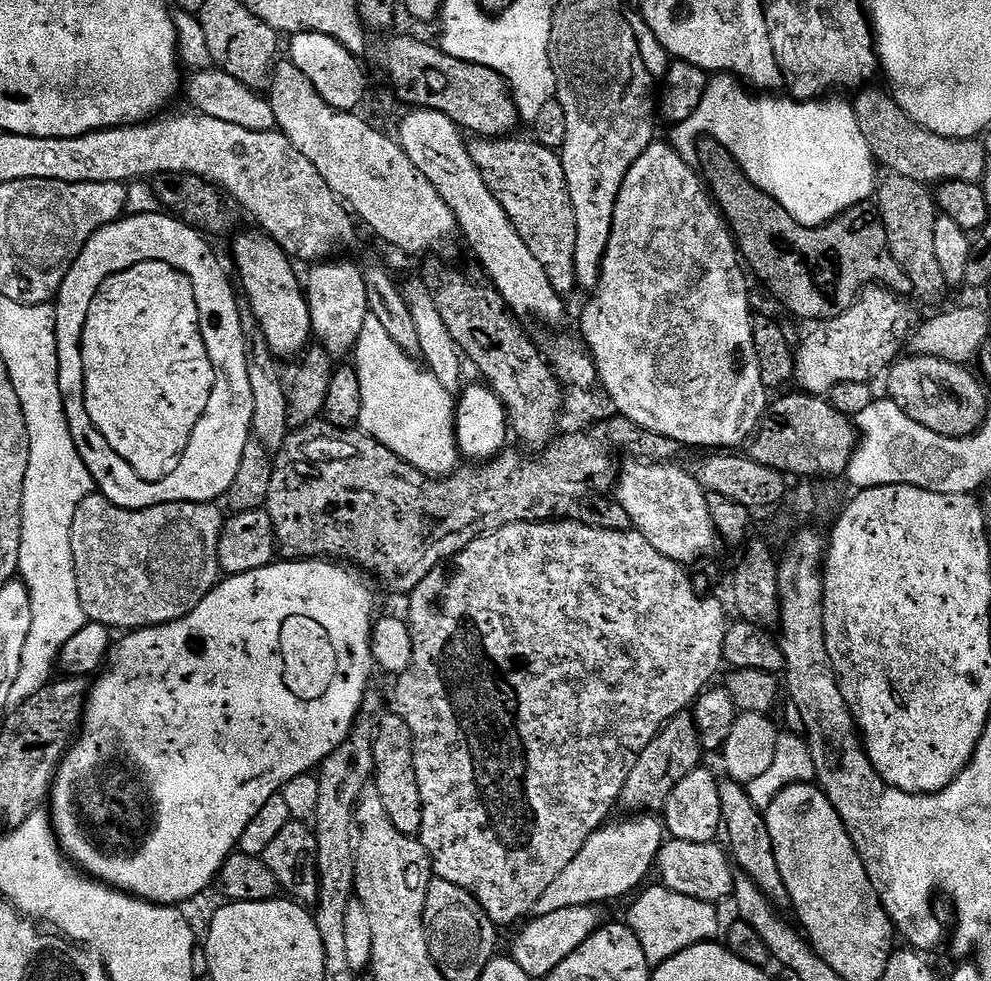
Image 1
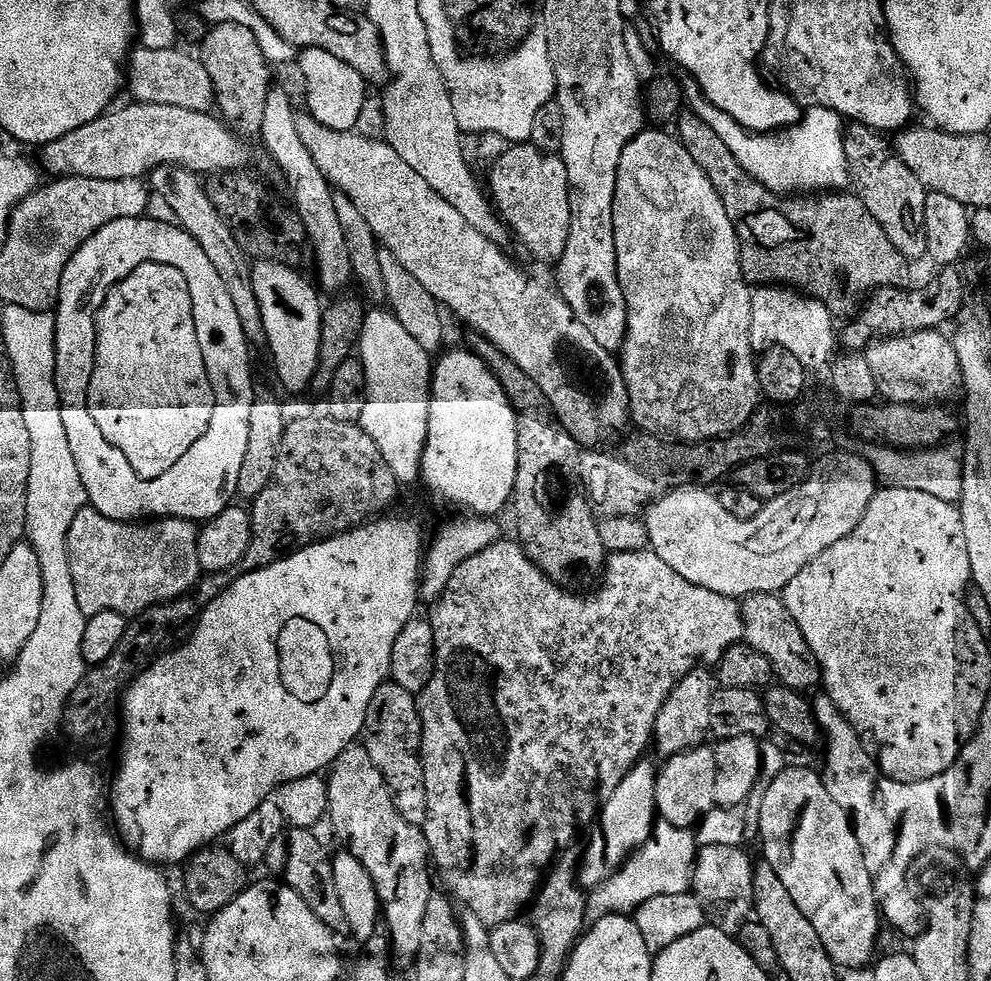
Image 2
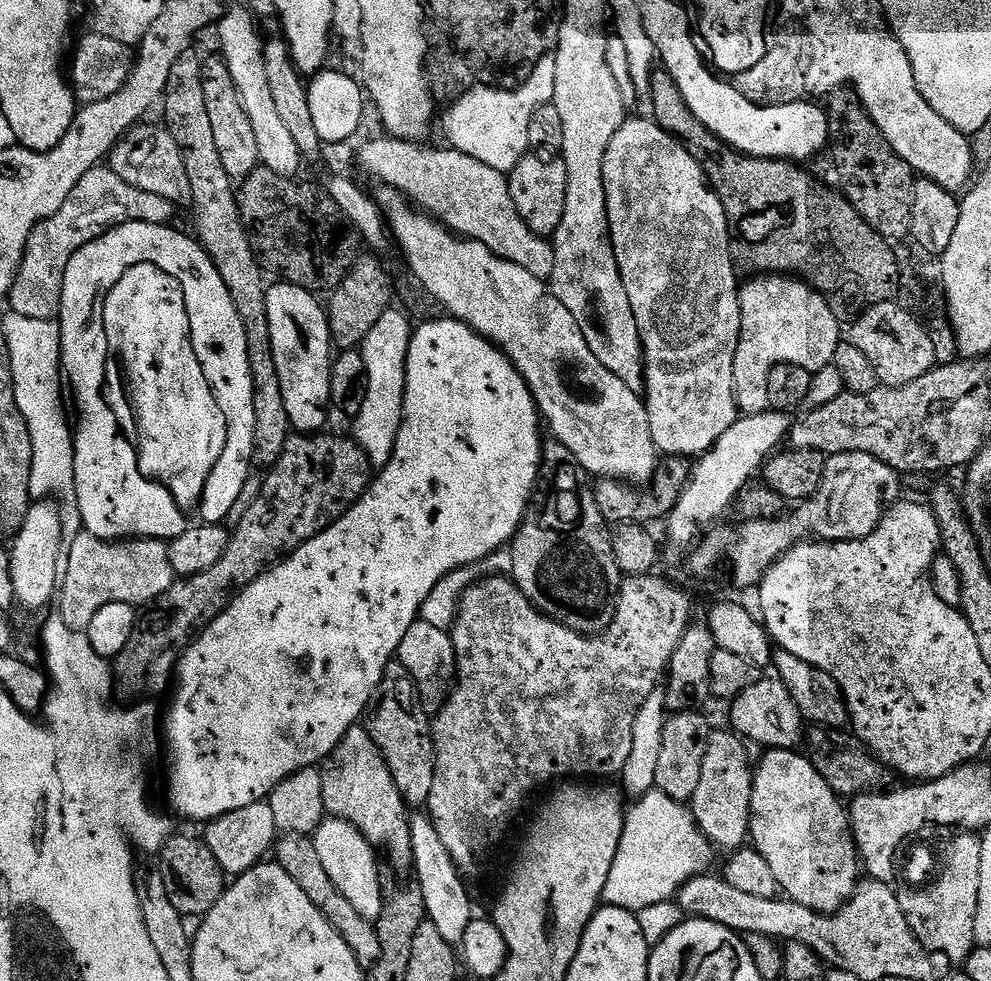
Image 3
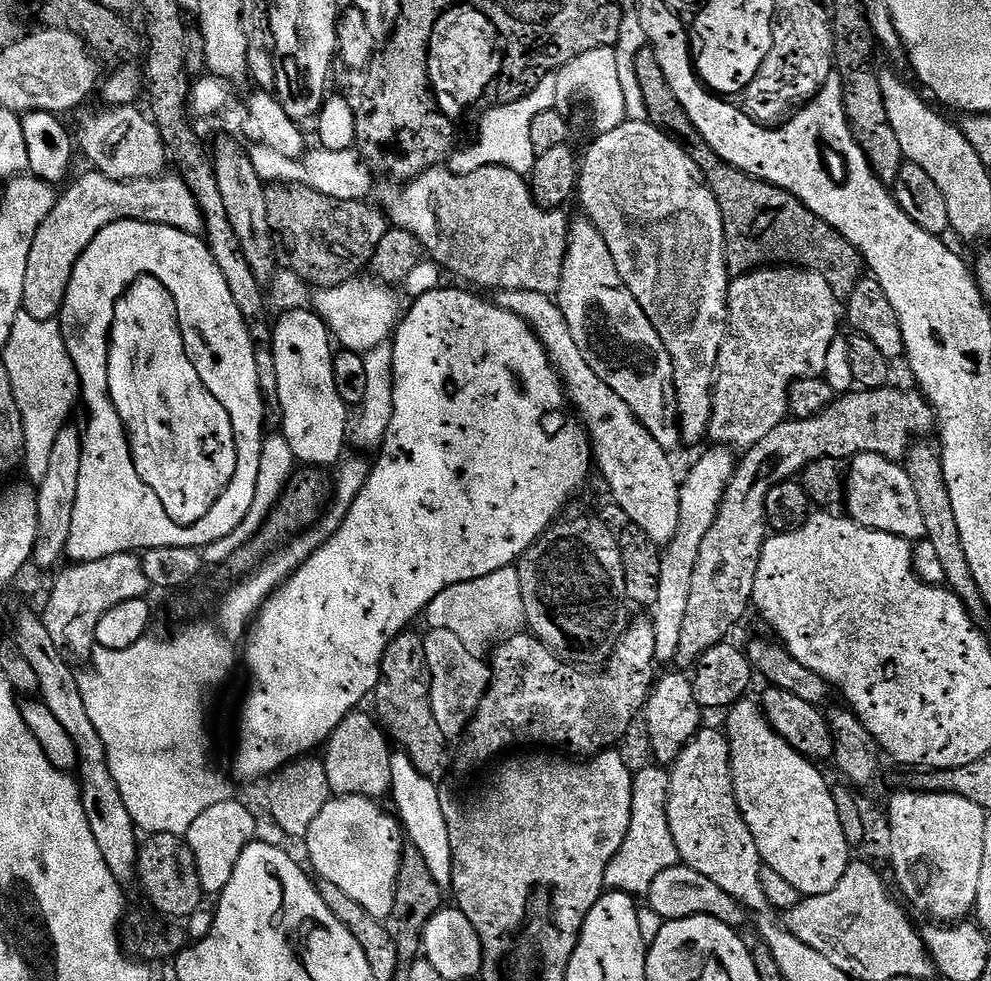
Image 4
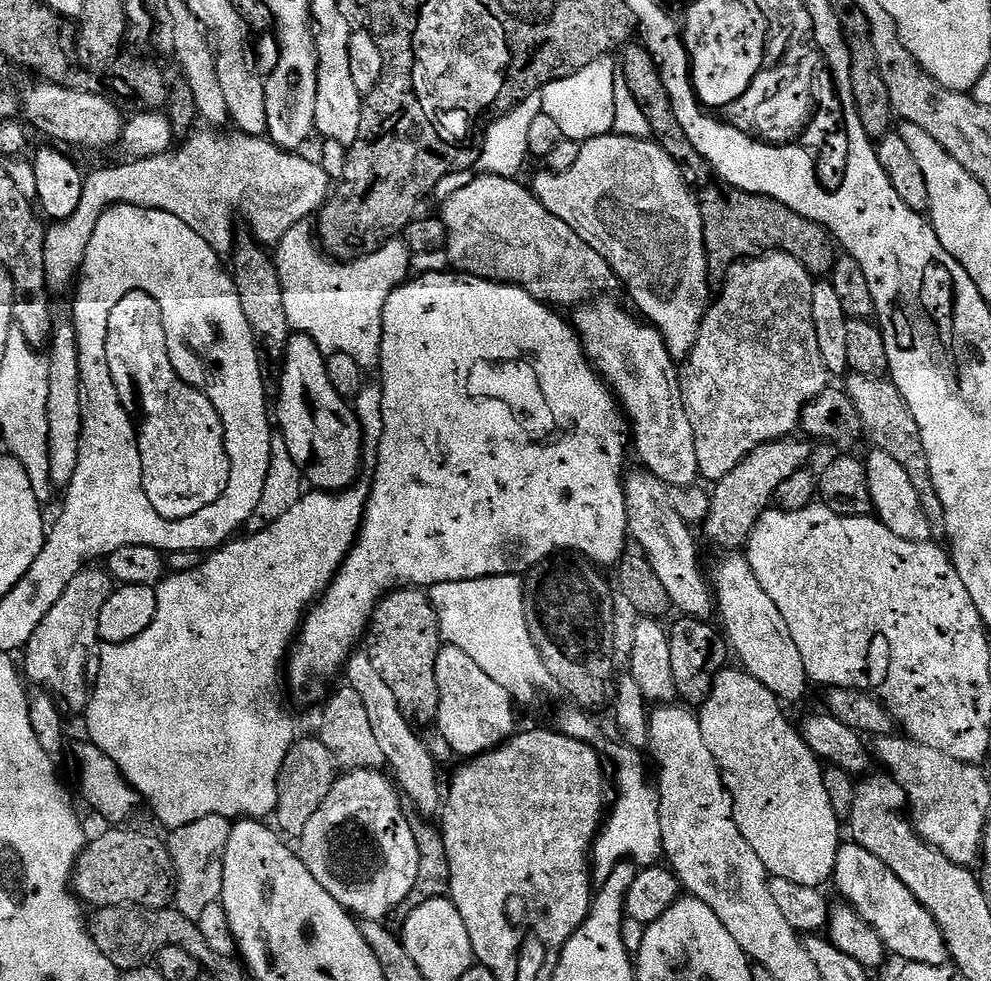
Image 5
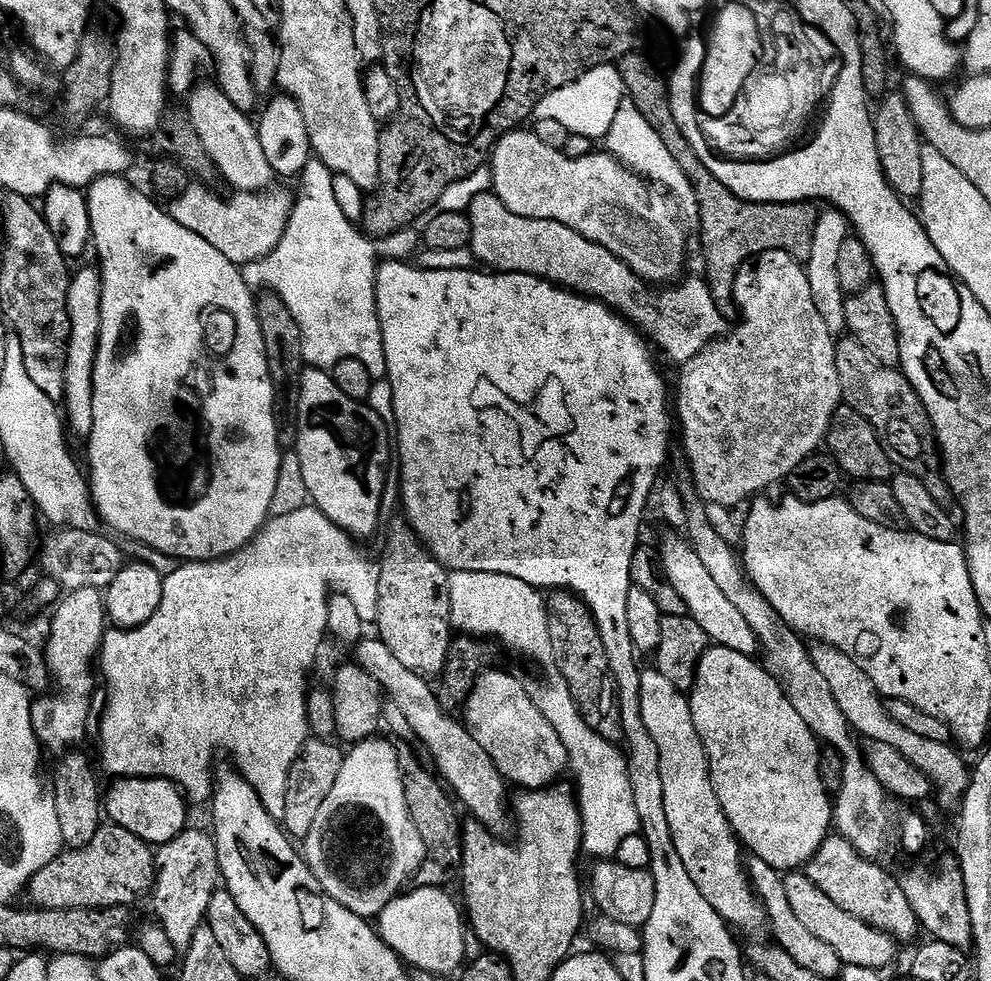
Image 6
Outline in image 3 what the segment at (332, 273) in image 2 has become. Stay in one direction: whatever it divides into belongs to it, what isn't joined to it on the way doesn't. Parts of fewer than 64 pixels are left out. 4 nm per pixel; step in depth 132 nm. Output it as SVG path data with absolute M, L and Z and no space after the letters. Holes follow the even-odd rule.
M229 7L218 21L219 28L219 55L230 70L230 78L234 78L234 90L238 90L238 98L242 98L242 110L246 110L246 118L250 118L254 138L258 141L261 165L274 170L274 174L295 177L300 164L302 165L302 157L293 135L289 133L288 127L285 127L281 115L278 114L273 91L270 90L264 58L265 41L256 33L256 24L244 8Z

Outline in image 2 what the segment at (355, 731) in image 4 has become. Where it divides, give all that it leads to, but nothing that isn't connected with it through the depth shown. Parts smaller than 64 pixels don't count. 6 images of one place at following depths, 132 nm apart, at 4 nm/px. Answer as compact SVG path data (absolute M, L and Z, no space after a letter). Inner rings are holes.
M353 746L336 759L330 769L328 781L328 815L338 835L344 839L343 847L351 852L354 858L362 862L366 874L374 882L374 890L380 899L380 910L386 931L392 939L392 951L395 959L415 961L418 950L422 946L422 918L426 918L426 902L434 895L432 888L433 869L430 867L428 843L423 828L410 826L398 810L394 810L394 798L374 762L370 762L370 754L366 754L363 746Z

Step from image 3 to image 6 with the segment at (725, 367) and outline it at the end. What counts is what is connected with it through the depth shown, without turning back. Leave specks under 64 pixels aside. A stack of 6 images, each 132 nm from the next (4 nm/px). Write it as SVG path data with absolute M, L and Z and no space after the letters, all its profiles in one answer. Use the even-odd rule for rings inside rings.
M524 130L503 133L490 153L491 187L496 197L510 210L514 210L514 214L522 214L522 218L557 220L562 222L562 226L578 230L578 234L595 244L606 246L606 250L622 258L643 280L672 282L681 275L680 267L684 264L684 228L680 225L677 205L657 185L621 164L607 151L596 150L591 156L570 158L561 149L546 146L546 142L537 138L535 131L520 131Z

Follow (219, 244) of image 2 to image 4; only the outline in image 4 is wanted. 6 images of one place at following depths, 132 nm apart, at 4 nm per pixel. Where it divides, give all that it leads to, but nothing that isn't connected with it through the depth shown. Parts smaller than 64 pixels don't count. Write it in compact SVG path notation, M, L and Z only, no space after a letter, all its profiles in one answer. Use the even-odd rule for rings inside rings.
M108 106L105 112L88 112L80 120L80 129L75 129L74 140L84 151L84 156L89 160L91 167L100 172L106 178L115 180L141 180L142 178L154 178L165 171L170 164L170 153L160 133L160 127L152 119L147 111L139 112L136 106Z

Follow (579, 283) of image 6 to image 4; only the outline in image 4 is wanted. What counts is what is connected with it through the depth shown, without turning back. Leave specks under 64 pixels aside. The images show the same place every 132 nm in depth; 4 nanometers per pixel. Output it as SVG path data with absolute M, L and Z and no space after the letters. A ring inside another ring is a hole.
M437 166L430 169L426 169L420 176L416 177L416 179L412 179L407 181L403 186L392 186L396 188L384 188L380 192L380 200L378 199L378 204L381 209L386 213L389 221L395 227L401 228L402 230L410 230L413 234L416 235L418 238L418 242L422 242L422 246L424 247L425 253L430 257L430 260L433 260L436 264L441 264L442 267L445 268L448 272L453 272L454 275L457 276L460 281L463 282L465 285L468 286L476 286L472 284L478 284L482 288L496 288L495 290L499 290L500 292L533 292L534 294L542 294L543 296L550 296L555 297L560 290L560 275L562 274L562 266L564 265L564 259L566 258L566 250L568 249L568 225L570 223L569 217L564 217L565 214L563 211L560 210L549 210L543 208L540 203L534 199L532 196L532 189L530 187L529 181L525 179L525 177L520 176L514 170L510 170L509 168L479 168L478 170L474 170L473 172L466 172L466 173L458 173L452 171L451 167L448 166Z

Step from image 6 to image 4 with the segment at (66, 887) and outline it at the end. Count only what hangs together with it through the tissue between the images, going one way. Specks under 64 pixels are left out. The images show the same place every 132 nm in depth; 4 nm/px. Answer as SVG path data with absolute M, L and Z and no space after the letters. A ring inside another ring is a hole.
M158 832L147 837L141 843L140 857L136 863L139 887L144 887L148 900L164 918L187 918L193 916L205 903L206 893L198 878L198 866L190 850L187 839L175 832Z

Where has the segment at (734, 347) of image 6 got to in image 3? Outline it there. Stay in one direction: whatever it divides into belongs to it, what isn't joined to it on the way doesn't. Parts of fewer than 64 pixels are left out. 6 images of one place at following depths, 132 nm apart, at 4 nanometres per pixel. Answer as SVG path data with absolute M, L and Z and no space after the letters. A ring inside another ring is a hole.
M760 274L740 289L742 306L742 330L738 338L738 350L734 354L734 394L736 407L743 415L757 415L767 412L770 370L779 364L802 366L811 373L832 364L836 348L842 342L842 324L830 310L824 295L817 292L799 278L787 274Z

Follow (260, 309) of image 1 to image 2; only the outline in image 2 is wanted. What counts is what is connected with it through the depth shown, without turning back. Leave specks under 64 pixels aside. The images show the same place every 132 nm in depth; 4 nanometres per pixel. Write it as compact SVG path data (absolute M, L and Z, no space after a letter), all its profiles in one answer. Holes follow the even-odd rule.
M261 260L252 266L252 285L266 326L266 348L272 351L272 360L276 363L276 376L286 391L307 393L318 370L324 313L317 285L302 273L270 260Z

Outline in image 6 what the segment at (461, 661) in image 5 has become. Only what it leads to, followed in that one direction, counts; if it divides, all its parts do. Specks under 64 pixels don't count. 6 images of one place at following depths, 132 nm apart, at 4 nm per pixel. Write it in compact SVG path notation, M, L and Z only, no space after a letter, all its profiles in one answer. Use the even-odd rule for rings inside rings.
M485 670L480 673L476 683L472 685L472 692L462 705L463 723L468 732L488 755L497 772L504 777L509 785L521 784L524 790L543 790L551 788L557 783L560 775L569 771L566 746L562 746L562 738L554 734L554 728L542 718L542 714L532 701L529 689L523 688L508 672L491 672Z

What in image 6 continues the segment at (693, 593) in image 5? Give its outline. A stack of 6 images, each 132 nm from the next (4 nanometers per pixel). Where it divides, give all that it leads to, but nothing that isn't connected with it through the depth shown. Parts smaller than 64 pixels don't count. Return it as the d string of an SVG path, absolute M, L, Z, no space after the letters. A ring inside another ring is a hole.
M668 535L672 536L666 537L661 544L658 544L660 564L664 567L670 586L674 586L674 590L678 590L679 596L682 597L682 602L686 602L688 615L694 618L694 622L698 622L698 626L702 626L702 630L706 630L713 645L726 650L738 650L738 654L755 657L760 647L760 640L754 634L754 630L750 630L750 622L746 622L746 618L742 618L742 614L730 603L730 598L726 598L722 590L718 590L714 578L706 570L706 566L702 566L698 554L694 554L687 539L680 537L679 540L676 537L679 535Z

